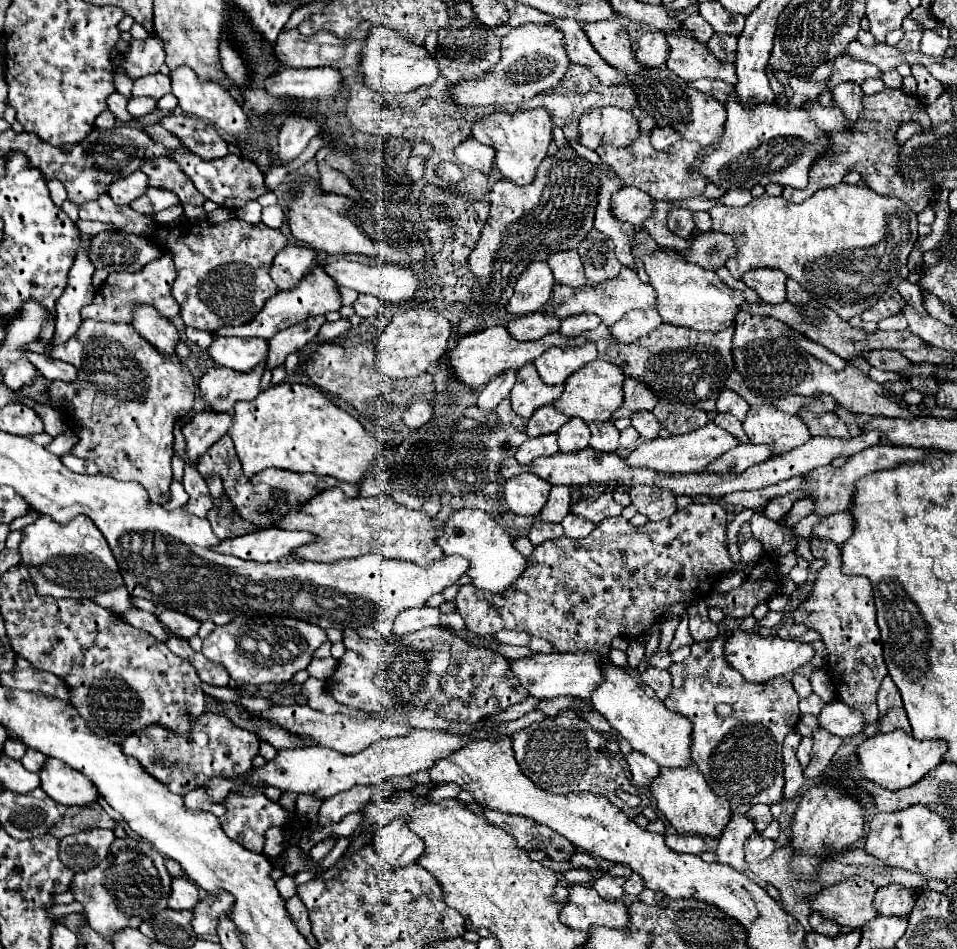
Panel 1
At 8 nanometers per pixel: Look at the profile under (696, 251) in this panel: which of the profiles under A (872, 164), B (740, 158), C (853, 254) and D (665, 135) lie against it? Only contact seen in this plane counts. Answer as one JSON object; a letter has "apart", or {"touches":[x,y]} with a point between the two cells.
{"A":"apart","B":"apart","C":{"touches":[735,239]},"D":"apart"}

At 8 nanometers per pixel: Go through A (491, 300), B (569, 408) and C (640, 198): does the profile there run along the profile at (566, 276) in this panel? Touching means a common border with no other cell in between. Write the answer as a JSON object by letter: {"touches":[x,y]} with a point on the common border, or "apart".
{"A":{"touches":[561,251]},"B":"apart","C":"apart"}

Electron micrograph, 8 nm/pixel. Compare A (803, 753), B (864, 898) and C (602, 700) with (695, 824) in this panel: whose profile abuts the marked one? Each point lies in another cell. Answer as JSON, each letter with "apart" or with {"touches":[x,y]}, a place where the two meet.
{"A":"apart","B":"apart","C":{"touches":[676,766]}}

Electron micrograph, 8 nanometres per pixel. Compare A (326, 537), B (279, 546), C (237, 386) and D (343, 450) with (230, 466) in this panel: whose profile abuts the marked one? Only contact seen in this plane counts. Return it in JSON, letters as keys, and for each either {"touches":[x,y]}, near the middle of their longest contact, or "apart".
{"A":{"touches":[317,495]},"B":{"touches":[265,527]},"C":"apart","D":{"touches":[283,468]}}

